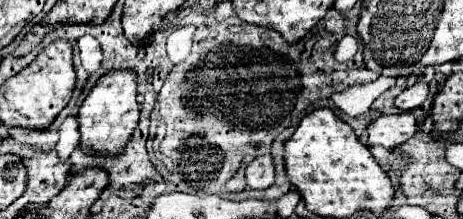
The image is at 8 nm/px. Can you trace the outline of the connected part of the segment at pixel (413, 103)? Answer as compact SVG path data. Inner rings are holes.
M421 79L417 81L413 87L407 87L397 99L395 99L395 107L401 111L409 111L409 109L417 109L423 105L423 101L429 95L429 85Z

